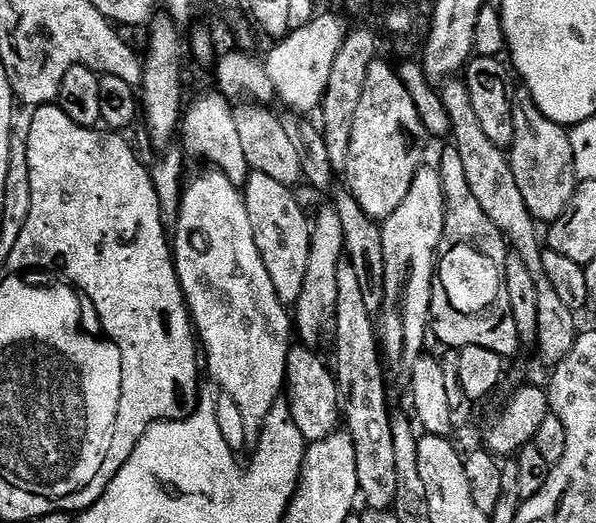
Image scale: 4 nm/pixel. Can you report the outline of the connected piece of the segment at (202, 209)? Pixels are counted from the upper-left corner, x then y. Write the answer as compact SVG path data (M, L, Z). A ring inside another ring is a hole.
M206 170L200 176L195 176L186 181L180 198L180 214L177 228L173 233L173 259L175 272L179 276L179 284L183 288L183 297L187 300L187 311L191 314L193 327L201 341L201 352L205 357L205 372L212 376L223 387L223 392L235 403L239 416L243 419L243 428L251 435L258 437L261 425L266 417L277 407L281 400L287 380L287 355L293 347L293 316L288 305L282 304L277 298L277 290L273 290L273 278L269 278L269 270L265 270L265 262L261 258L261 250L257 250L257 238L253 234L253 220L249 218L247 203L243 201L240 185L229 182L225 174L218 170Z

